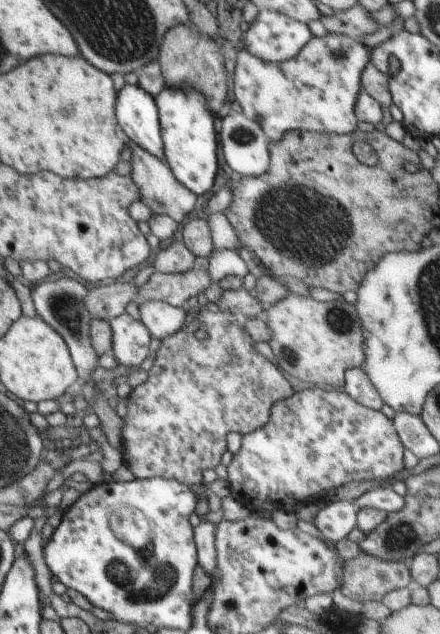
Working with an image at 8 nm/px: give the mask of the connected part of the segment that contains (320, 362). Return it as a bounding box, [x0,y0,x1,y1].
[262,293,364,390]

